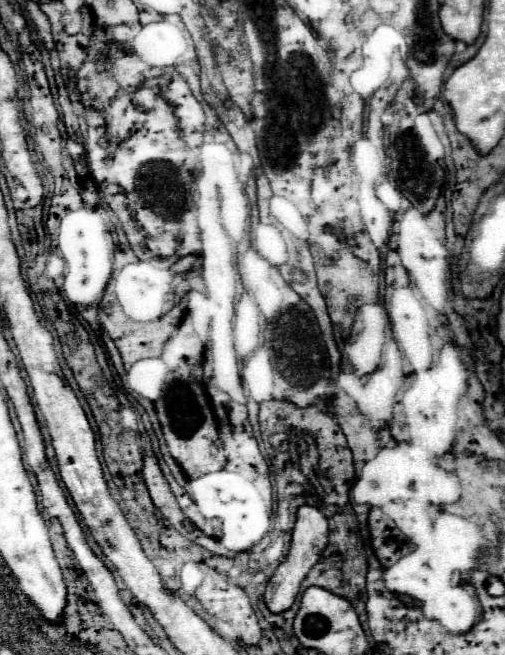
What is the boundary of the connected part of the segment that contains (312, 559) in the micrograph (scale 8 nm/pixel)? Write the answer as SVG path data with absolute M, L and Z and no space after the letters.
M301 506L297 510L297 522L293 528L291 550L289 550L287 558L279 564L275 574L271 576L267 590L265 590L265 604L273 614L281 614L293 606L293 602L299 594L301 582L305 580L309 570L319 562L323 548L327 548L327 536L329 536L329 524L327 524L327 518L323 516L323 512L315 506Z

